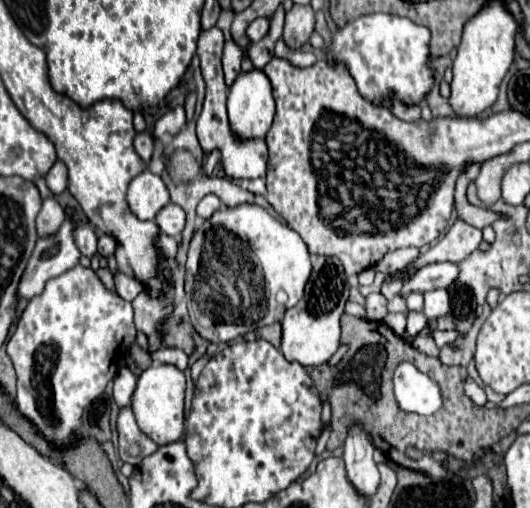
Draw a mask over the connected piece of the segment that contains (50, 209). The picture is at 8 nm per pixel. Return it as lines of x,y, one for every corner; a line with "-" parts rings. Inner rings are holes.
46,198
42,202
42,210
36,218
36,228
38,228
38,236
50,236
54,232
58,232
60,224
66,220
66,214
62,210
62,206
54,200
54,198

